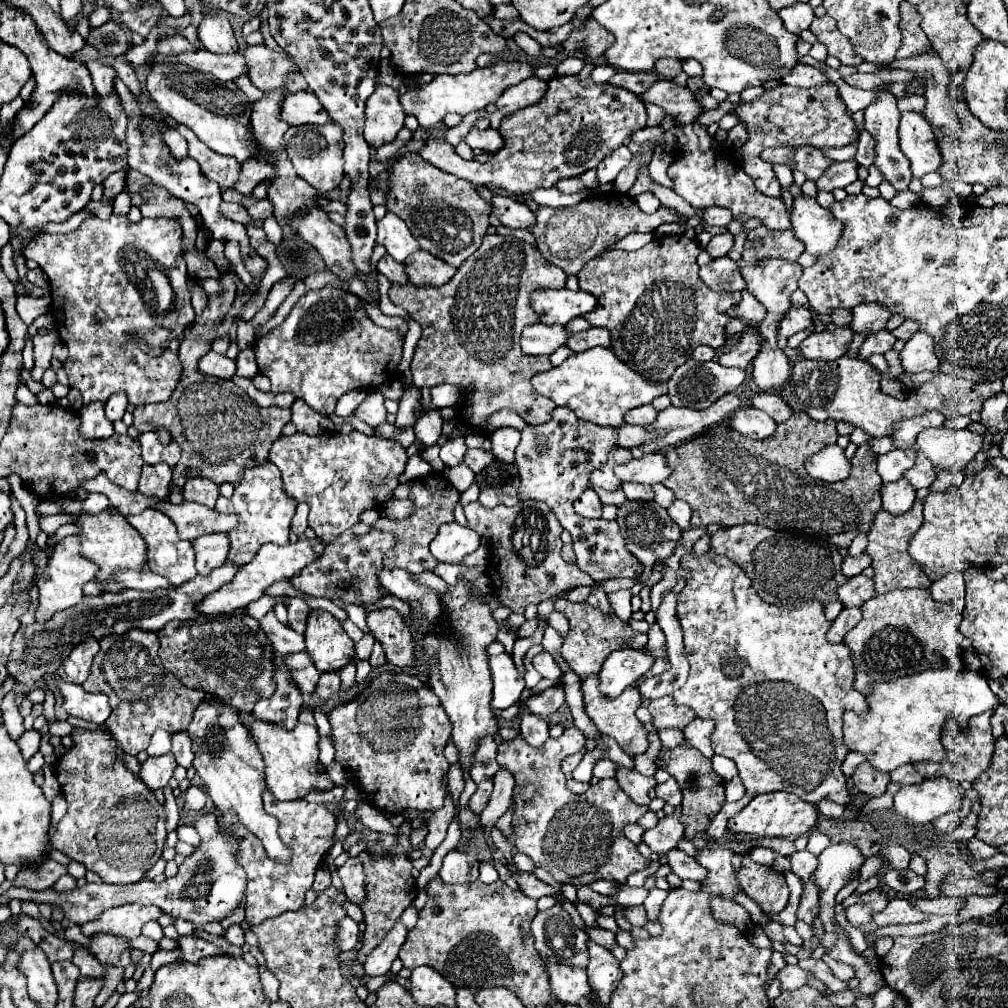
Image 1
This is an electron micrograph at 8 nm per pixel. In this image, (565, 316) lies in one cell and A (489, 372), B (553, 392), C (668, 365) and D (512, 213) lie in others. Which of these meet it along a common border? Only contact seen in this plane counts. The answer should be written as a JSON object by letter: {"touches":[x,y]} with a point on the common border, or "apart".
{"A":{"touches":[536,291]},"B":"apart","C":{"touches":[594,296]},"D":"apart"}

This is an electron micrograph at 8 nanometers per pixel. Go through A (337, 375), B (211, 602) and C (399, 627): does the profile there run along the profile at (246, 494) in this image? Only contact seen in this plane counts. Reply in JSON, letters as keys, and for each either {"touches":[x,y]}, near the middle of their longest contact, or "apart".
{"A":"apart","B":{"touches":[260,547]},"C":"apart"}

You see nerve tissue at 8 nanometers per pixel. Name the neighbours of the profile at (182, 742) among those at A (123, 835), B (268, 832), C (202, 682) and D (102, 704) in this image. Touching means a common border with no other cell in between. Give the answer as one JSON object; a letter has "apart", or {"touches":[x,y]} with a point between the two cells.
{"A":"apart","B":{"touches":[191,747]},"C":"apart","D":"apart"}

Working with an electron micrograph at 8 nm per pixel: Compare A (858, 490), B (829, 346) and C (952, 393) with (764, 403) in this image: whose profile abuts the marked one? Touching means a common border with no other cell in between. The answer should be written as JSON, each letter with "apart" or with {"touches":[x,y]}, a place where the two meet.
{"A":{"touches":[787,420]},"B":"apart","C":{"touches":[785,401]}}

